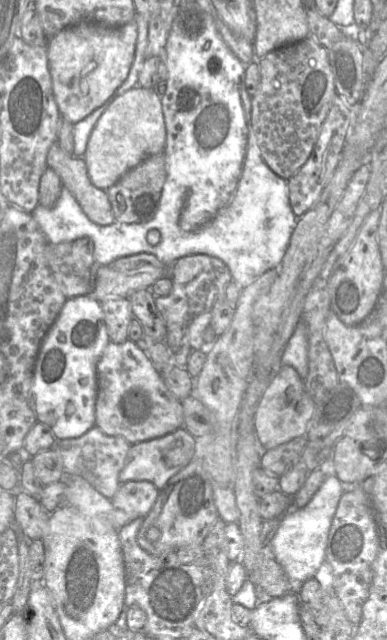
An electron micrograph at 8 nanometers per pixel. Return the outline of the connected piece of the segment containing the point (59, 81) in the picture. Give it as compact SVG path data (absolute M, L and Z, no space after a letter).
M132 20L119 27L83 21L47 40L53 94L62 119L75 124L105 103L128 76L136 39L137 23Z

